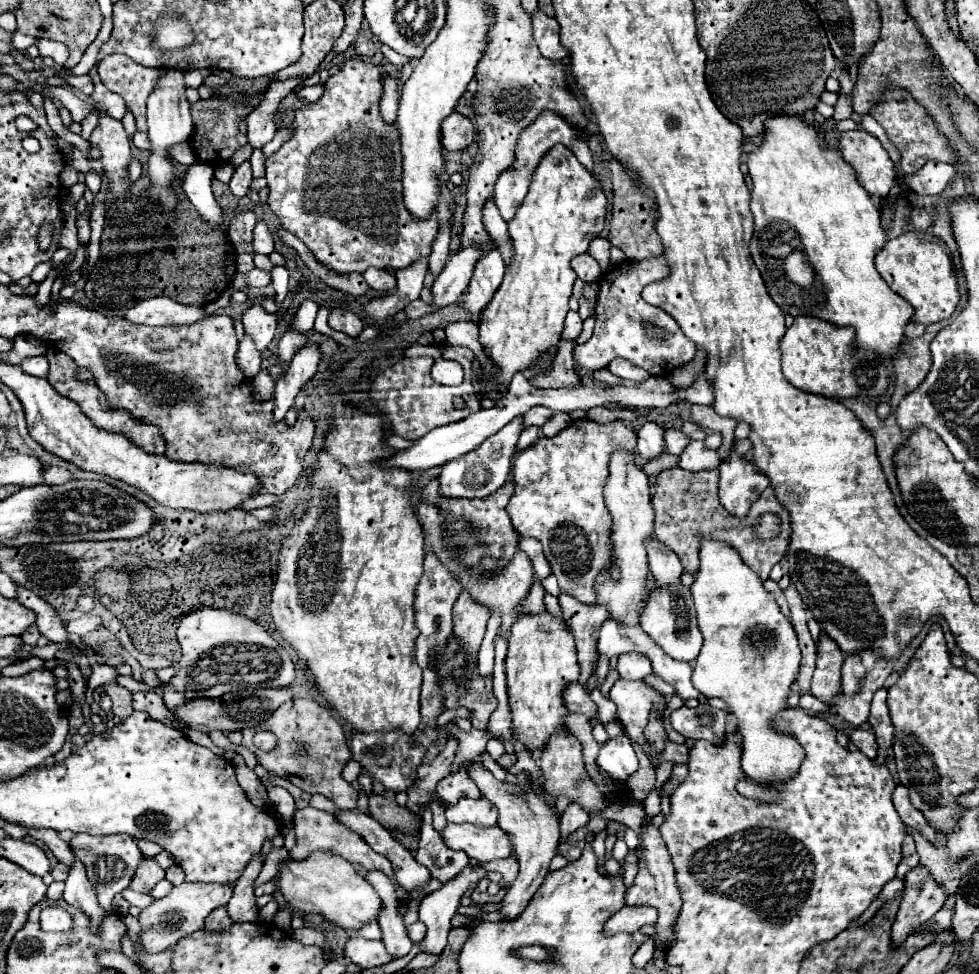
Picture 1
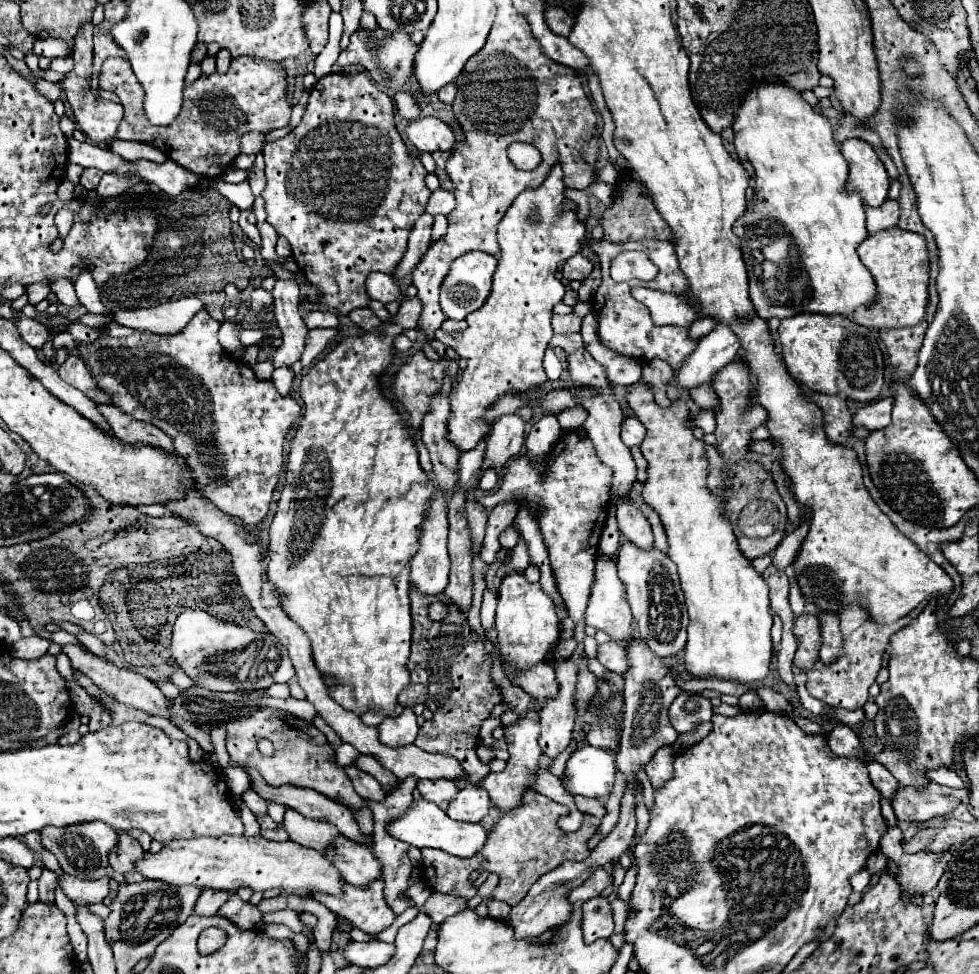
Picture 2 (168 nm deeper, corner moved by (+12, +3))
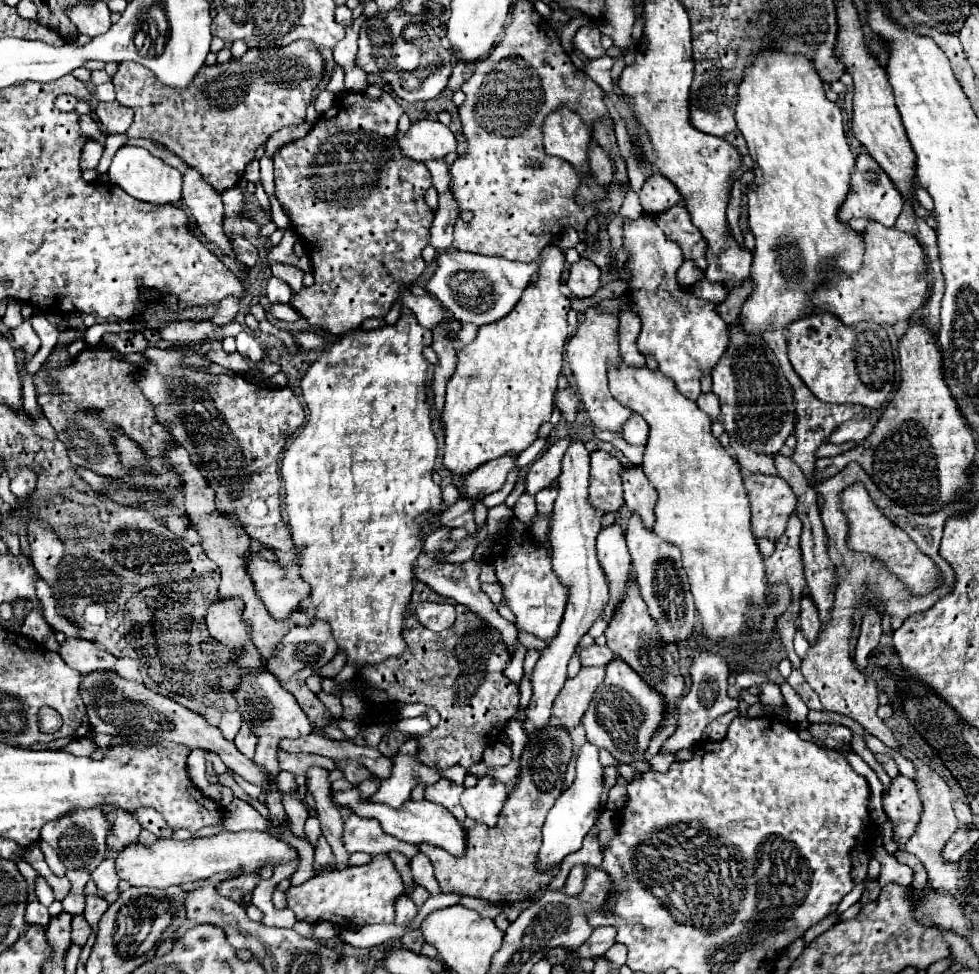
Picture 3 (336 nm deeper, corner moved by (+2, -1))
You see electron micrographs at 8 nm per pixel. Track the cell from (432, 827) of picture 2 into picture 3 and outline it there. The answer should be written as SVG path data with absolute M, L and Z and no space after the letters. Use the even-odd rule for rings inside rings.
M348 789L348 791L338 791L338 793L330 793L332 801L340 807L346 807L350 809L352 813L356 813L358 817L366 817L366 819L376 819L382 827L384 833L400 839L400 841L406 841L406 843L414 843L414 845L420 845L420 843L432 843L432 845L438 845L438 847L444 847L448 853L452 855L462 855L466 851L466 835L464 835L464 829L462 825L450 817L448 809L444 809L442 805L438 803L430 803L430 801L406 801L402 805L402 809L394 809L394 807L388 807L388 805L382 805L382 803L374 803L370 801L370 797L362 797L358 793L358 789Z

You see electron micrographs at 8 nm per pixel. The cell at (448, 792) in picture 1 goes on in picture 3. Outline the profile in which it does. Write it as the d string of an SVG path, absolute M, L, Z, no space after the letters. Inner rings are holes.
M438 779L436 783L432 785L426 785L426 791L424 791L424 797L432 803L438 803L442 807L446 807L460 823L466 819L466 813L460 805L460 795L462 795L464 787L462 785L456 785L448 779Z

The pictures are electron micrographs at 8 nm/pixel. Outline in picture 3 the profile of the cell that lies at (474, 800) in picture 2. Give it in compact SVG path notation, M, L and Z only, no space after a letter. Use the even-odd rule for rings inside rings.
M480 777L472 789L466 789L460 797L460 803L472 821L482 821L490 827L496 825L502 805L508 797L508 791L502 781L494 777Z

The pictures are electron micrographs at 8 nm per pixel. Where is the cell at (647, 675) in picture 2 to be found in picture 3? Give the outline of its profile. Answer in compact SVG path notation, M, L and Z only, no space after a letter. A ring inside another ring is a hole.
M630 573L630 581L626 585L626 593L622 597L622 601L616 605L614 617L608 621L608 627L604 631L606 635L606 645L618 655L622 657L634 671L638 671L638 675L644 681L650 681L650 685L654 685L668 701L668 713L666 719L670 715L674 715L676 711L676 701L682 697L684 691L684 679L680 675L680 659L678 659L678 645L664 641L658 635L658 627L656 621L648 615L646 603L640 597L640 589L636 583L634 573Z

